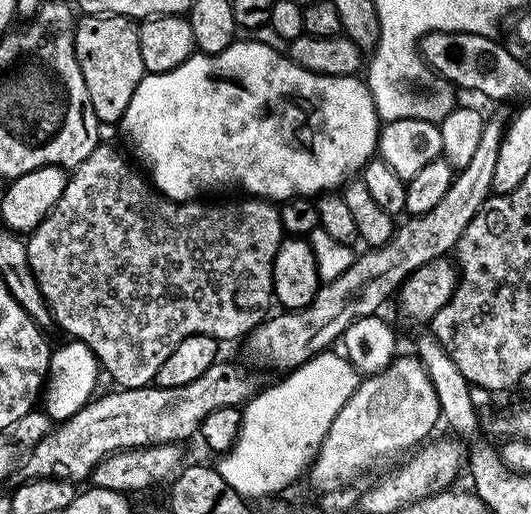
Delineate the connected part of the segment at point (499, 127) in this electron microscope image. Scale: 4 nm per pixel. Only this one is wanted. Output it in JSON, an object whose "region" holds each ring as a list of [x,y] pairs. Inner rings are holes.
{"region":[[[490,115],[471,162],[454,175],[447,194],[443,194],[432,210],[427,210],[427,214],[422,216],[409,216],[406,224],[402,228],[400,225],[385,245],[370,247],[363,254],[361,252],[343,274],[326,279],[306,308],[278,311],[278,316],[270,315],[244,337],[245,356],[254,364],[252,367],[288,374],[303,366],[312,356],[332,349],[336,345],[333,343],[344,337],[347,326],[364,316],[380,313],[380,308],[388,300],[390,303],[402,282],[419,270],[419,266],[448,257],[456,249],[463,230],[467,230],[467,222],[475,218],[479,206],[483,206],[493,192],[495,162],[499,159],[499,146],[505,137],[506,127],[506,117]]]}

